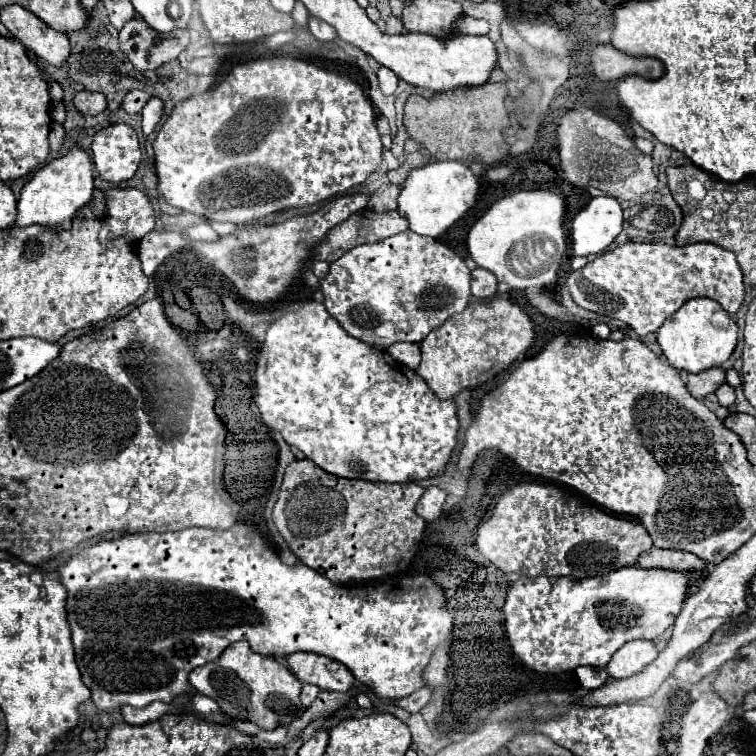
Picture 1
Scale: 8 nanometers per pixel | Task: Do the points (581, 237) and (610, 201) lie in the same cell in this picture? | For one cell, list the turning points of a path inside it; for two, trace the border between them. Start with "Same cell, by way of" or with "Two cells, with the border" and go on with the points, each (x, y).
Same cell, by way of (601, 214)

